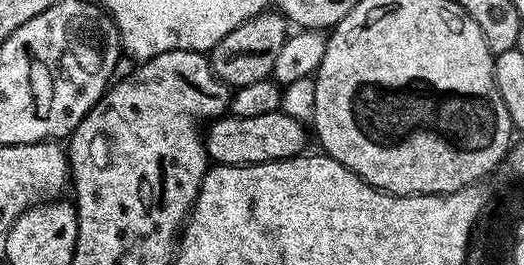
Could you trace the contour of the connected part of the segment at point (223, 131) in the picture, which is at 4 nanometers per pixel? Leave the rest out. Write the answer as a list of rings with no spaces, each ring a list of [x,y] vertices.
[[[280,110],[271,114],[255,114],[255,118],[239,118],[226,114],[212,121],[204,129],[205,153],[209,155],[213,164],[266,164],[272,160],[290,160],[293,156],[300,156],[306,151],[305,143],[311,140],[311,136],[307,128],[305,133],[305,128],[306,125],[302,121],[291,118]]]

